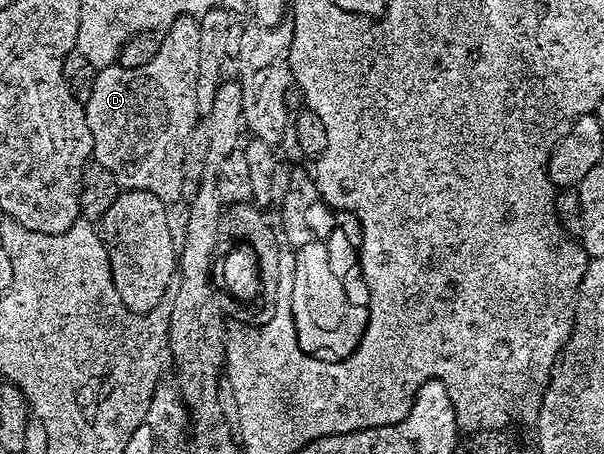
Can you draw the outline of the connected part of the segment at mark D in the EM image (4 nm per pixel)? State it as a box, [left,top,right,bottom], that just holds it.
[84,17,200,201]

